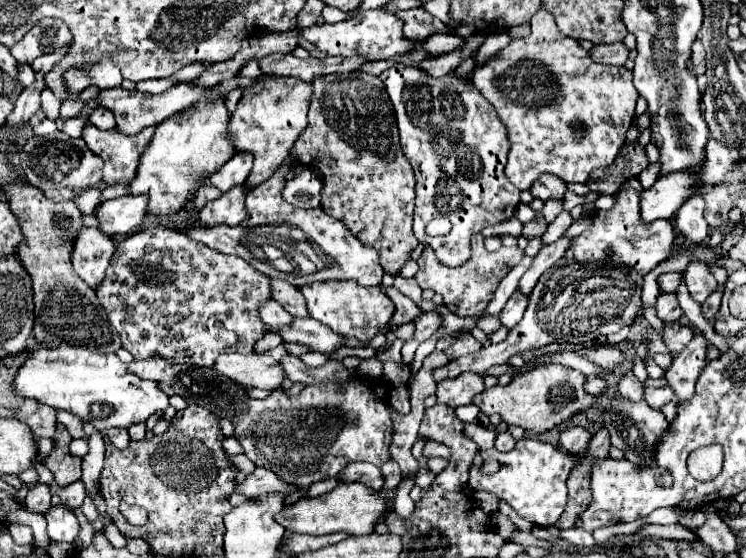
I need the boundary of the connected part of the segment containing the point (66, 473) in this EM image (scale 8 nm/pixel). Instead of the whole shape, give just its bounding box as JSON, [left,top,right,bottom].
[40,429,82,487]

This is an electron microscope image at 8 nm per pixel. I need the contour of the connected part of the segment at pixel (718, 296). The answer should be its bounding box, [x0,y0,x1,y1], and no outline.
[702,285,724,321]

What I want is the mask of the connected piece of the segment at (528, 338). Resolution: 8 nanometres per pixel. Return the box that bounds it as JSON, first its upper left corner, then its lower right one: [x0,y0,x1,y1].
[434,179,676,381]

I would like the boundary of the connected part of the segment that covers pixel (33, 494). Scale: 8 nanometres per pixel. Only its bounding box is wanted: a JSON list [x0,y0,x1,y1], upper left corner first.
[26,485,50,515]

